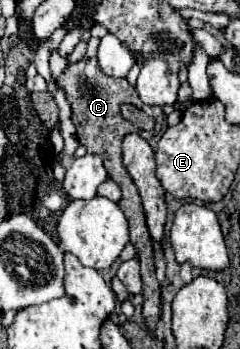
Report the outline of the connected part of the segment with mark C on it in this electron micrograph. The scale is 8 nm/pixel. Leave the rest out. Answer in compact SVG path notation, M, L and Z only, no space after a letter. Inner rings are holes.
M83 57L81 61L77 63L71 63L67 65L67 69L57 77L57 81L71 81L71 85L59 85L63 91L65 91L65 97L73 109L73 123L77 127L77 141L81 145L87 147L87 153L93 153L93 155L99 155L103 159L103 165L109 173L109 177L121 187L123 191L123 197L119 201L119 207L121 211L125 213L127 221L129 221L129 233L131 233L131 243L135 245L137 249L137 257L139 257L139 263L141 263L141 277L143 277L143 317L145 317L145 323L147 327L155 329L157 321L159 321L159 315L161 315L161 291L159 291L159 285L157 285L157 279L155 279L155 265L153 265L153 243L151 243L151 235L147 231L147 225L145 225L145 215L143 215L143 207L141 207L141 199L139 199L139 193L137 193L137 187L133 185L127 169L123 169L121 165L121 143L123 143L123 137L129 135L129 133L139 133L141 137L145 139L151 139L153 135L157 135L161 131L161 125L165 121L165 113L161 111L161 107L149 107L145 105L137 91L127 83L127 81L119 81L119 79L113 79L109 75L105 75L97 63L97 59L87 59ZM123 103L131 103L135 107L139 107L141 111L145 111L147 115L151 115L155 119L155 129L145 133L141 129L137 129L135 125L131 125L129 121L125 121L121 115L119 115L119 105Z

